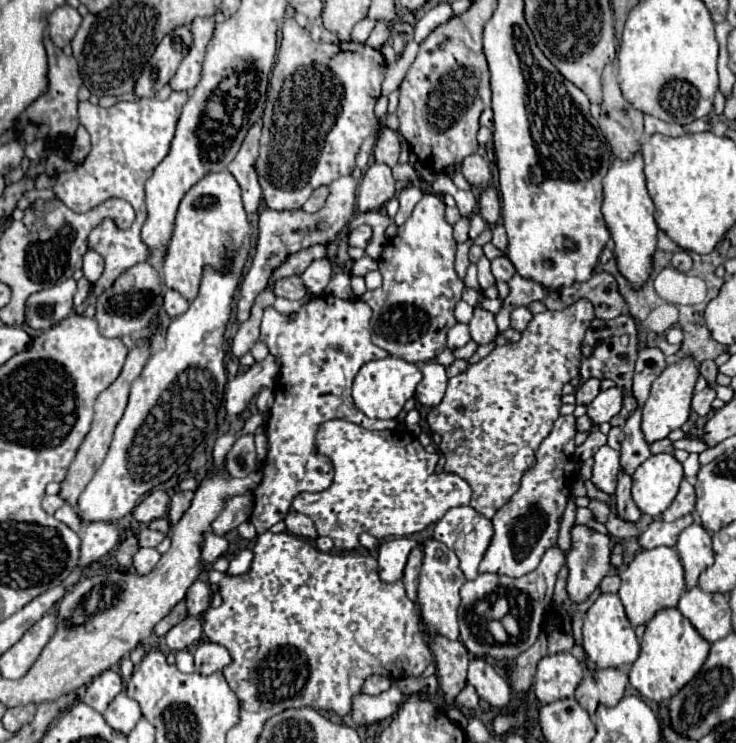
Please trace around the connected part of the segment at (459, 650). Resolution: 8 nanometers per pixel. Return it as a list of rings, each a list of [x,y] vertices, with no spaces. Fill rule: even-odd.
[[[441,634],[433,636],[429,648],[435,654],[439,686],[447,700],[455,700],[467,682],[467,666],[471,656],[459,640],[449,640]]]

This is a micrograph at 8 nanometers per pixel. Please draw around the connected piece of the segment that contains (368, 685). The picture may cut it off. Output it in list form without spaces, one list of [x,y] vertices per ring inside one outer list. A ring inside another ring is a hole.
[[[369,676],[363,684],[363,692],[365,694],[371,694],[371,696],[377,696],[385,690],[389,690],[391,686],[391,680],[389,678],[383,678],[383,676]]]

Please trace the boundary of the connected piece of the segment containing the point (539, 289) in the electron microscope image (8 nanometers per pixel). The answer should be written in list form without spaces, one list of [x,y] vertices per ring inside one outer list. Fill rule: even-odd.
[[[515,274],[511,280],[509,280],[509,296],[505,300],[505,308],[511,310],[515,306],[529,306],[531,302],[535,300],[543,300],[547,290],[545,286],[541,286],[539,282],[533,282],[533,280],[527,280],[519,274]]]

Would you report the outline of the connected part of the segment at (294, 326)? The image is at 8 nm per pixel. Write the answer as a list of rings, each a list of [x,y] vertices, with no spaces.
[[[319,296],[303,304],[293,316],[283,316],[275,308],[267,308],[261,322],[261,342],[277,356],[281,366],[275,404],[267,422],[267,458],[263,464],[263,480],[255,488],[255,508],[251,514],[257,534],[267,532],[273,524],[287,516],[291,500],[299,492],[321,492],[333,482],[333,464],[325,456],[317,456],[315,434],[319,424],[345,418],[369,430],[397,428],[397,420],[371,420],[359,412],[349,396],[351,384],[359,368],[373,360],[385,358],[387,352],[371,342],[371,308],[361,300],[343,300],[335,296]]]

